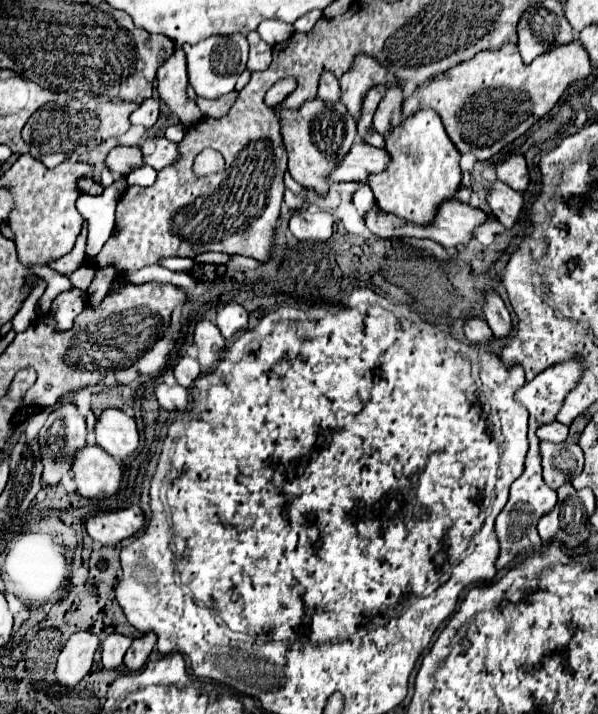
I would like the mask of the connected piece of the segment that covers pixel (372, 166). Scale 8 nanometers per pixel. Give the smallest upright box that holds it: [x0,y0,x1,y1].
[329,140,389,182]

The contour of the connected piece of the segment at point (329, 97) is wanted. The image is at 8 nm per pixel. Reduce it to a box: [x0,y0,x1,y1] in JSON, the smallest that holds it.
[317,72,339,102]

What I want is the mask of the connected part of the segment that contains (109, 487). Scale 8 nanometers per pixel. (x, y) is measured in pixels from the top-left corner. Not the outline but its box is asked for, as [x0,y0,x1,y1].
[71,446,121,498]

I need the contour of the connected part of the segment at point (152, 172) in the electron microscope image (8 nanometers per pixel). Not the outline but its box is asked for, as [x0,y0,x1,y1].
[127,166,157,187]

